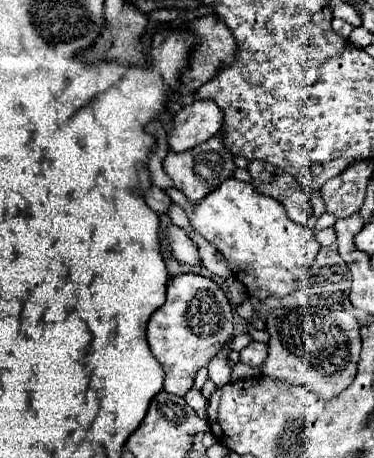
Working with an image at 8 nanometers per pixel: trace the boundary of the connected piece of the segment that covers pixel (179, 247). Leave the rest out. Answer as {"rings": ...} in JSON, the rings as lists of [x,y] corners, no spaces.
{"rings":[[[171,225],[165,233],[167,233],[169,243],[171,243],[171,253],[175,255],[177,261],[183,261],[183,263],[189,263],[189,265],[201,263],[197,247],[193,245],[193,241],[187,237],[187,233],[183,229]]]}

